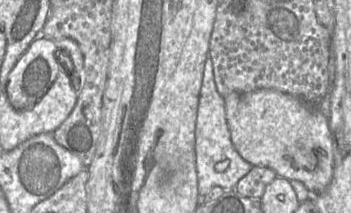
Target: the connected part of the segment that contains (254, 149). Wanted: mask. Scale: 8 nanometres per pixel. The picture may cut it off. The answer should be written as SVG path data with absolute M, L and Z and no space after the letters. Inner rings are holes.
M274 89L232 92L224 99L232 144L245 161L302 182L313 196L328 187L334 171L333 138L329 119L319 109Z

